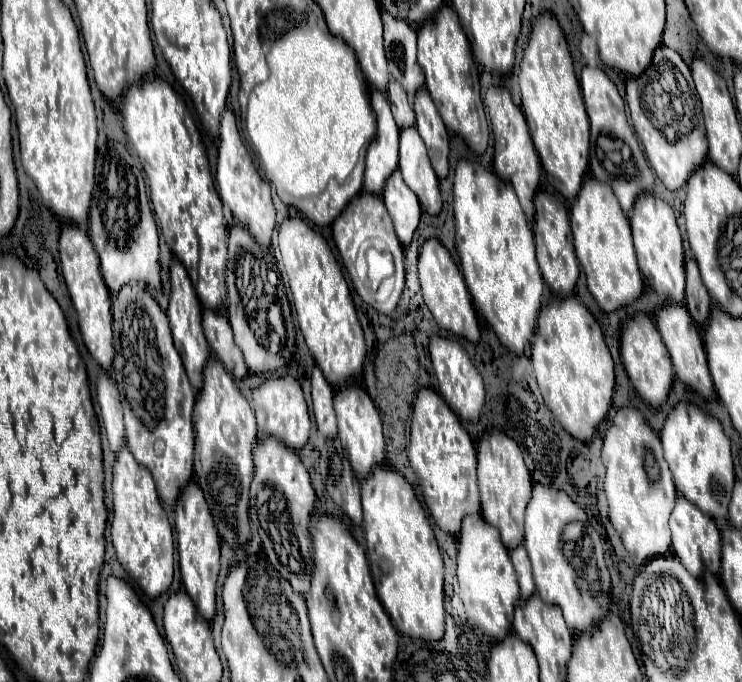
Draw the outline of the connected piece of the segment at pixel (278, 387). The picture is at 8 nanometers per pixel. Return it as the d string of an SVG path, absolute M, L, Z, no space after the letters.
M296 377L268 379L254 391L254 407L260 435L274 435L290 449L298 451L306 445L310 433L310 413L304 399L304 391Z

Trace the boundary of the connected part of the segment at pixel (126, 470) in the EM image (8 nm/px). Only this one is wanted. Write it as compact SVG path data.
M124 447L116 453L114 463L114 519L112 519L112 543L122 567L130 573L132 579L138 581L142 591L148 597L158 597L164 593L174 577L174 537L172 527L168 523L168 515L160 503L154 479L150 471L134 461L130 449Z

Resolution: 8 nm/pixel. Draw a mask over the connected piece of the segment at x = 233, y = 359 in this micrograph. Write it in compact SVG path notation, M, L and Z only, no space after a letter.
M212 309L202 311L202 325L204 325L204 335L214 351L214 355L226 365L226 369L236 375L236 377L246 377L248 369L242 357L242 351L234 343L234 335L230 329L230 321Z

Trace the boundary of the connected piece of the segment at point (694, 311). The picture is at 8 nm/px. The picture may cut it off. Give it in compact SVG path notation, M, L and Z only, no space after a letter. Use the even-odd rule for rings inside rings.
M686 259L686 307L698 325L704 325L710 317L710 295L702 285L698 263Z

